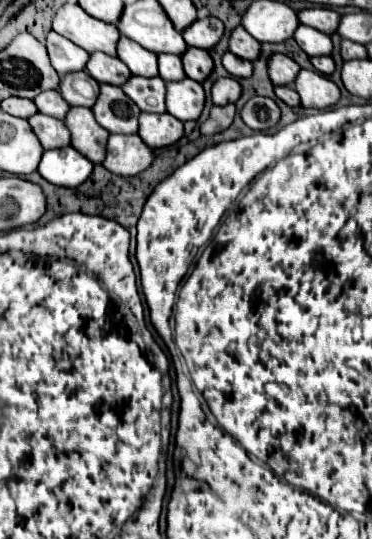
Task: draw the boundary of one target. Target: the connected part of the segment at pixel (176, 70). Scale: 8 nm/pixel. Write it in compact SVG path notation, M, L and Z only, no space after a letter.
M159 53L157 55L157 63L159 63L159 77L163 81L177 81L177 79L185 77L185 71L183 71L179 55Z

